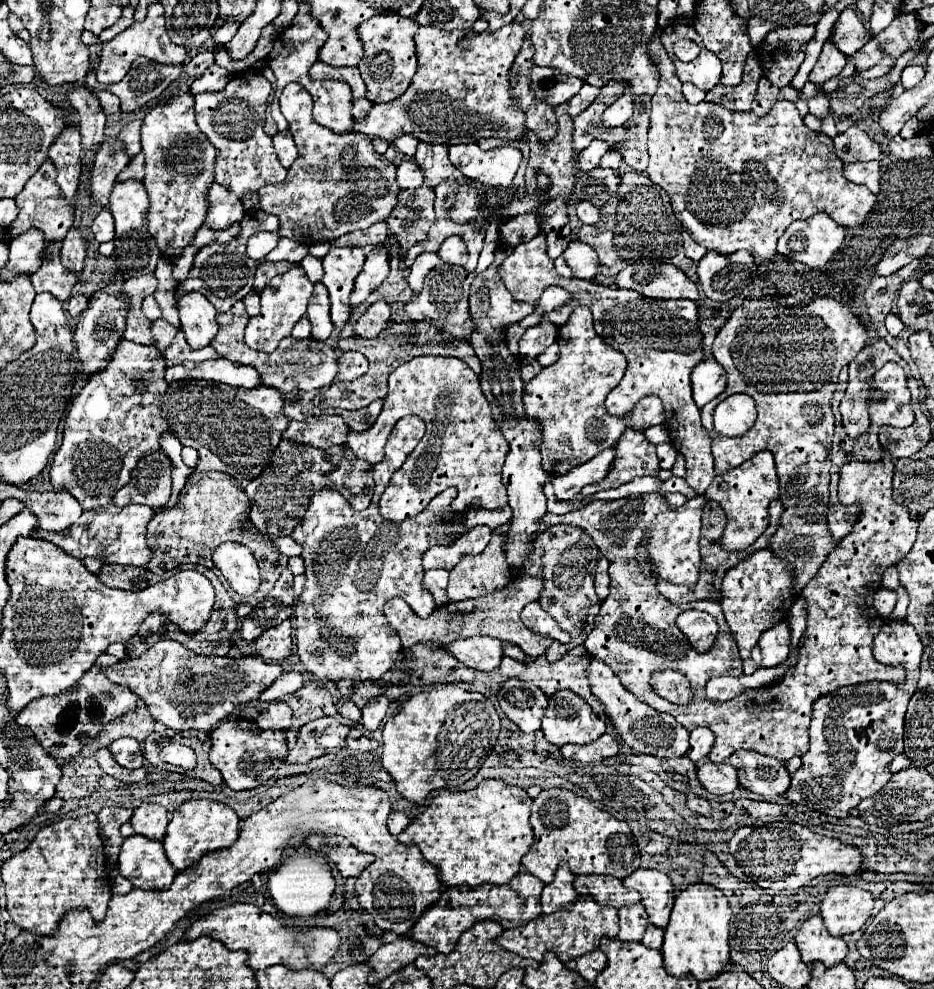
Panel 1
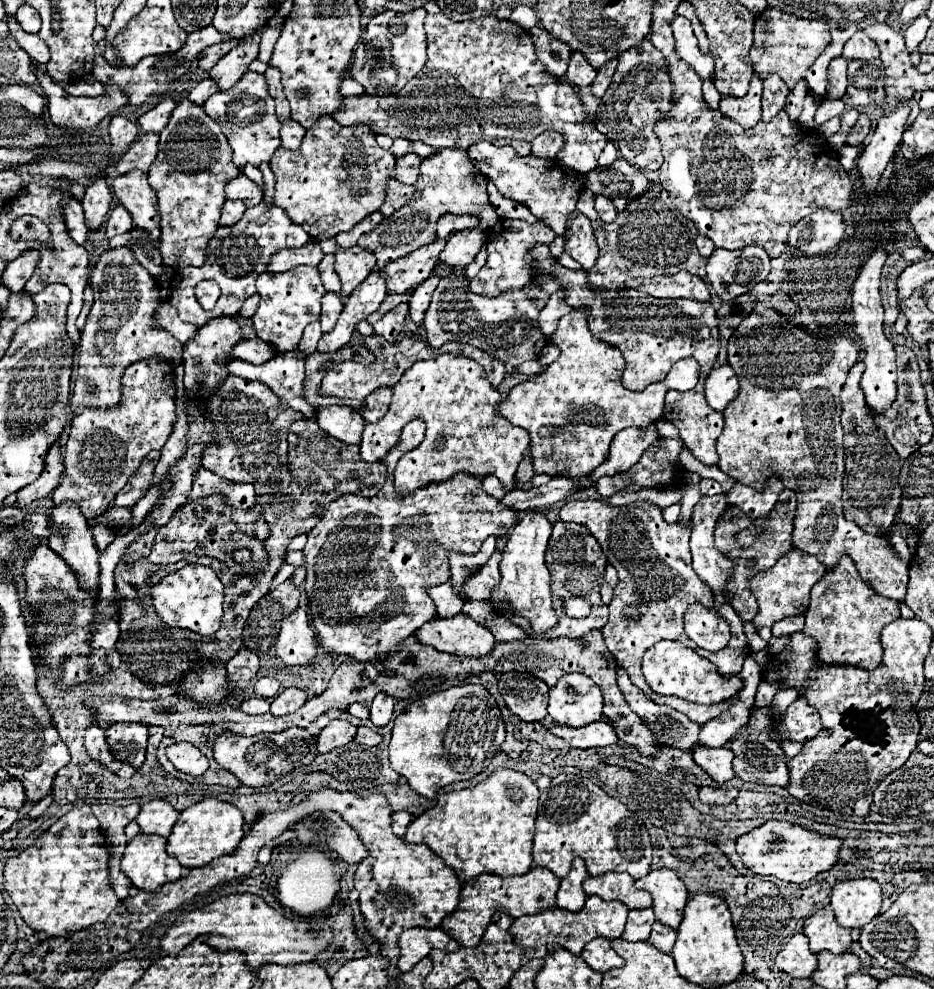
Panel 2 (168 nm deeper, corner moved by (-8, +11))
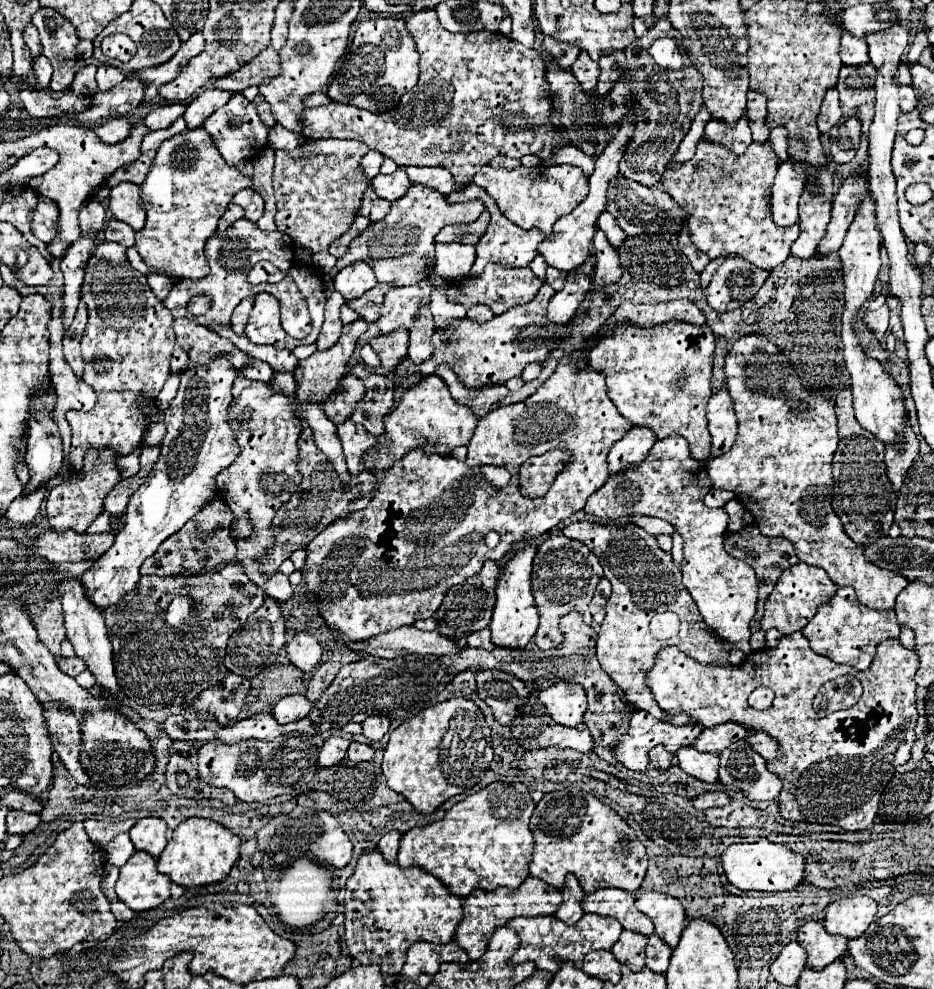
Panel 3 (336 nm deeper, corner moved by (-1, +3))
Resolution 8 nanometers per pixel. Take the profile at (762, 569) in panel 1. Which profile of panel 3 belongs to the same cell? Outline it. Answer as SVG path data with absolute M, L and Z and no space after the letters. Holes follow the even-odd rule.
M796 563L794 567L786 569L778 583L774 585L774 591L770 593L766 607L764 607L764 617L762 617L762 631L768 629L778 629L782 635L792 635L794 631L802 631L806 623L814 617L818 605L826 603L836 591L836 585L826 577L826 573L814 565L804 565Z

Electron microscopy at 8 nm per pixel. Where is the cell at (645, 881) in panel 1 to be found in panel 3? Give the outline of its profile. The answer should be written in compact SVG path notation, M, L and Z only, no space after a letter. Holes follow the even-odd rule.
M646 891L636 899L636 907L652 919L656 935L666 945L670 947L678 945L680 933L686 925L686 915L682 903L676 897L658 891Z

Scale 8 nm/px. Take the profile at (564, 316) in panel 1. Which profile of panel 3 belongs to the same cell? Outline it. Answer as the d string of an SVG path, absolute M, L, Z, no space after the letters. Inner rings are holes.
M666 321L666 325L656 325L654 329L640 329L638 325L614 325L614 333L606 337L590 337L586 341L590 367L606 375L608 397L614 401L618 411L632 423L650 427L658 439L670 433L682 435L690 445L690 455L696 461L708 461L710 457L710 431L706 425L706 403L712 395L710 375L712 375L712 355L714 355L714 335L708 325L690 325L684 321ZM684 375L684 387L676 387L676 377Z

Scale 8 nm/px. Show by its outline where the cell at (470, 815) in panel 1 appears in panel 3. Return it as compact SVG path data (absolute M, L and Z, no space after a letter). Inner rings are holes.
M494 781L488 787L480 789L478 793L468 795L464 801L456 803L450 811L446 811L444 819L434 821L426 827L414 827L400 839L398 851L398 865L410 867L418 865L438 877L454 895L466 897L472 889L494 891L496 887L510 887L516 889L528 877L528 863L532 859L532 831L528 827L530 817L534 813L534 801L530 791L524 783L508 783L508 781Z

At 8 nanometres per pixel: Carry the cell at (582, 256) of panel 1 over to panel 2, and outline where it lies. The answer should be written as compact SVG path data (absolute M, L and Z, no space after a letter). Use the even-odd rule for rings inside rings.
M577 213L577 217L571 219L571 225L565 233L565 253L569 253L575 261L579 261L583 269L591 269L595 265L599 249L587 215Z

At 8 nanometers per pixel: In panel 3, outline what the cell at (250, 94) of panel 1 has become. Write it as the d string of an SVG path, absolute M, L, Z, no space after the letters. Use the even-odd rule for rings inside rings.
M234 93L232 99L224 107L214 111L204 121L204 129L214 139L214 145L220 151L220 155L234 167L242 161L252 161L254 157L258 157L268 143L268 127L262 123L262 119L256 111L256 105L252 101L248 101L242 93Z

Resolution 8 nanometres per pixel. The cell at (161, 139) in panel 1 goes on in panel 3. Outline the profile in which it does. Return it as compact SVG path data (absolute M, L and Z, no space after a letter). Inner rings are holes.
M204 127L198 129L186 129L178 133L172 139L166 139L158 153L156 159L150 167L150 173L146 175L144 183L140 185L140 193L144 199L146 207L146 225L142 231L136 233L136 243L134 247L138 249L140 257L148 267L154 267L160 273L174 275L176 279L202 279L208 275L208 261L204 257L204 243L206 239L216 231L216 225L226 211L228 203L232 201L234 193L240 189L252 187L252 181L244 175L240 175L234 167L230 167L218 153L212 137L206 133Z

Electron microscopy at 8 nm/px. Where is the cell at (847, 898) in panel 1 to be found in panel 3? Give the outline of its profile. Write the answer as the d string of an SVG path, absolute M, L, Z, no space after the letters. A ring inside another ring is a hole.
M866 895L844 897L832 901L826 907L824 927L828 933L838 933L848 939L860 937L868 925L874 921L876 915L876 901Z

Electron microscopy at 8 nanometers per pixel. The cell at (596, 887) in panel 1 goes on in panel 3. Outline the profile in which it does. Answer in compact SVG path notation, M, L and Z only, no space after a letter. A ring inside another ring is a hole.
M614 887L598 889L590 895L584 895L582 909L586 913L616 917L624 929L632 929L632 931L638 931L642 935L654 933L654 925L652 925L650 917L646 917L642 911L636 909L634 897L628 891L614 889Z

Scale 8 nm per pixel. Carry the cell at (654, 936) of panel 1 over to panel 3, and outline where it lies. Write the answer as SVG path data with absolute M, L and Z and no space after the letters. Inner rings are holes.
M652 933L646 945L646 967L652 969L654 973L666 973L670 955L672 955L672 949L664 945L656 933Z

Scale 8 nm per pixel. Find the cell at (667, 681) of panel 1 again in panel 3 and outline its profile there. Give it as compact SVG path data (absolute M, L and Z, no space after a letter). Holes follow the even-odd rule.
M798 631L782 637L774 649L756 651L754 655L746 657L738 667L700 665L698 661L684 655L678 647L666 647L658 653L654 665L646 671L646 685L650 687L656 703L668 713L684 711L704 727L736 721L746 725L746 729L750 731L762 729L768 735L776 737L782 745L782 757L768 761L768 769L776 773L784 783L782 793L778 797L780 815L784 819L830 823L846 831L864 831L872 825L878 813L878 799L882 795L882 789L888 785L894 769L910 759L910 749L916 741L914 727L918 721L918 711L914 695L914 675L918 671L918 663L918 653L914 649L904 647L900 639L886 639L882 641L882 645L878 645L872 665L866 671L856 671L852 667L838 665L822 655L816 655L808 647L806 637ZM846 671L850 673L850 677L856 677L862 683L864 697L846 711L836 711L828 713L826 717L818 717L812 699L828 679L842 677L846 675ZM760 685L774 691L774 703L766 711L756 711L746 703L748 695Z

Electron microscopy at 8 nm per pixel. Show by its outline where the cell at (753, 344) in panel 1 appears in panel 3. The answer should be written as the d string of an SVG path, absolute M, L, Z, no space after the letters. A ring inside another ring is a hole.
M750 333L734 341L724 361L724 373L726 387L734 401L734 411L738 417L738 437L732 449L726 451L722 457L708 459L706 473L712 479L712 485L716 489L732 491L754 515L756 525L764 535L786 537L788 541L792 541L796 557L800 561L822 567L836 585L854 587L858 601L872 609L892 609L898 593L908 585L908 581L898 573L878 569L878 565L866 561L864 545L854 543L844 533L844 527L832 509L832 455L838 447L834 419L836 393L816 387L804 387L788 355L760 333Z

